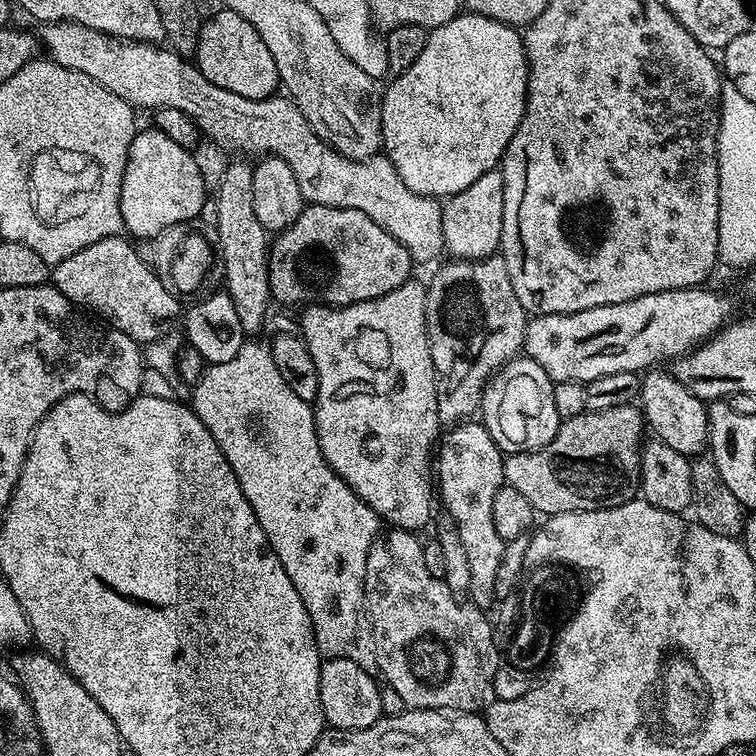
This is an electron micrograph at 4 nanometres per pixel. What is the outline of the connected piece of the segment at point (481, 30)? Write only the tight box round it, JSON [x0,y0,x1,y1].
[380,11,528,198]

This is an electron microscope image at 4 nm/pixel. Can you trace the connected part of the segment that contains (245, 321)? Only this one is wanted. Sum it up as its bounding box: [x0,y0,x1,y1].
[216,158,270,334]

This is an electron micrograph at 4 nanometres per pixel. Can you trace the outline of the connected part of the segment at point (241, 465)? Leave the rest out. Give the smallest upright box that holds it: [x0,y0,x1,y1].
[190,342,382,669]

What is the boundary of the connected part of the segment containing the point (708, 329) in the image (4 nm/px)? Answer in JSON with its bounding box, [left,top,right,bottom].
[523,286,733,382]

